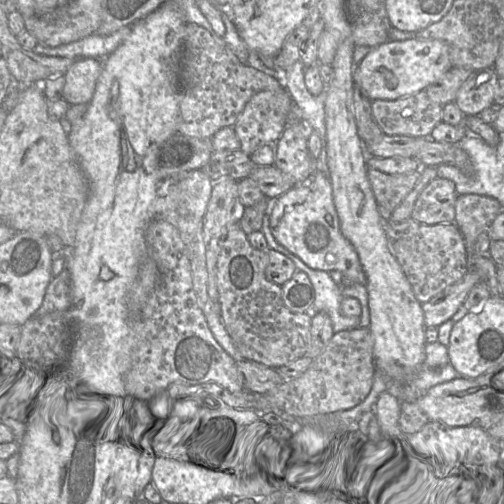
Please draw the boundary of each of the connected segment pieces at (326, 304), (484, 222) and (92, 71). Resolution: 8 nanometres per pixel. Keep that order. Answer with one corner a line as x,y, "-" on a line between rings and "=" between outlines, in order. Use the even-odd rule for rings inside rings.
267,215
263,219
260,231
264,234
270,249
276,250
291,259
297,270
308,275
315,292
313,313
326,313
331,319
334,333
355,329
359,326
359,317
346,318
343,316
340,308
344,298
342,287
333,280
329,272
311,269
300,258
280,245
271,233
=
458,195
455,202
455,220
461,231
468,253
475,253
478,236
489,230
495,217
502,212
500,202
489,196
=
80,58
64,74
62,98
69,104
88,104
102,70
102,60

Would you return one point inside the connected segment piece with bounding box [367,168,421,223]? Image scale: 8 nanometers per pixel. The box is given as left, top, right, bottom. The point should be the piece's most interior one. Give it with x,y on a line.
389,190

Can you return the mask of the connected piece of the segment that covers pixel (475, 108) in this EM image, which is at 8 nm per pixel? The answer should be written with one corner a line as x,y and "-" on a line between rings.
493,68
471,72
460,87
454,103
466,116
477,116
494,103
498,74

